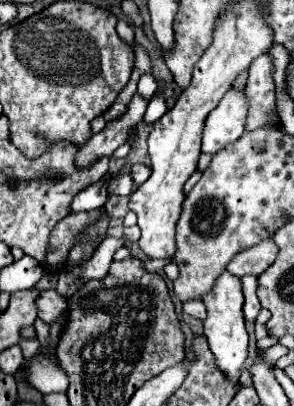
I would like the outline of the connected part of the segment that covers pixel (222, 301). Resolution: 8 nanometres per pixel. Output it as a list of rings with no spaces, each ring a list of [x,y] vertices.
[[[226,271],[222,277],[218,277],[214,289],[208,295],[204,295],[202,301],[208,309],[208,317],[204,321],[204,335],[208,339],[216,367],[224,373],[224,377],[228,377],[232,385],[236,385],[240,381],[240,371],[248,357],[248,331],[246,331],[244,315],[242,315],[244,297],[242,297],[240,279]]]

